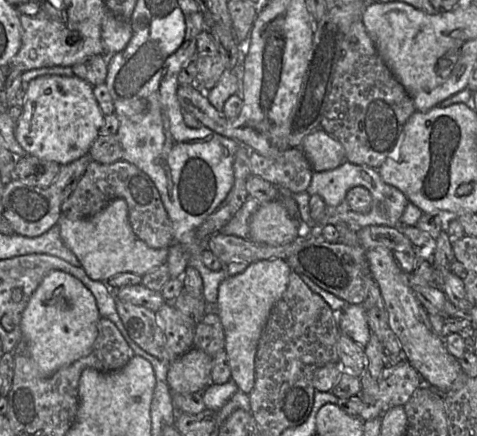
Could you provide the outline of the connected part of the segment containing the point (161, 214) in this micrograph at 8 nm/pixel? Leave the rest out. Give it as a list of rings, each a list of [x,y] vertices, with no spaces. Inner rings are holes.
[[[123,160],[108,165],[91,161],[75,189],[61,205],[61,215],[71,220],[92,217],[118,198],[126,201],[129,222],[140,240],[153,249],[172,245],[172,224],[158,190],[144,172]]]

